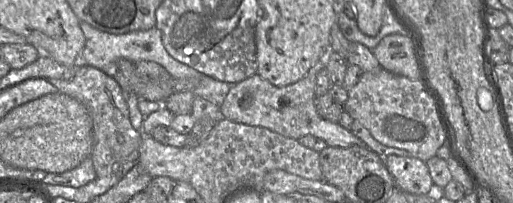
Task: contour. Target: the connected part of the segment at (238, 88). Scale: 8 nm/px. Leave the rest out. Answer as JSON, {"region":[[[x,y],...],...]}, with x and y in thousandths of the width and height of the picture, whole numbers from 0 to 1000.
{"region":[[[641,227],[591,384],[554,429],[534,424],[503,365],[456,414],[429,517],[433,576],[462,606],[517,626],[569,685],[581,690],[595,665],[608,665],[628,685],[637,719],[713,719],[682,640],[626,576],[614,532],[616,379],[620,355],[635,330],[645,256],[647,236]]]}

